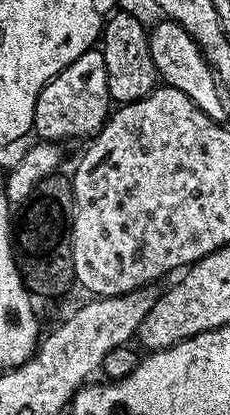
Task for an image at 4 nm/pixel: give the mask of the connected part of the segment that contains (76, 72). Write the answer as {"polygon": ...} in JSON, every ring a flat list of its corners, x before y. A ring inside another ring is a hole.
{"polygon":[[92,49,81,53,77,61,61,69,57,77,53,77,43,86,33,113,33,131,34,134,39,134,40,140,49,143,63,145,66,144,66,139,87,141,98,135,112,110,113,100,105,73,105,57,102,50]]}

